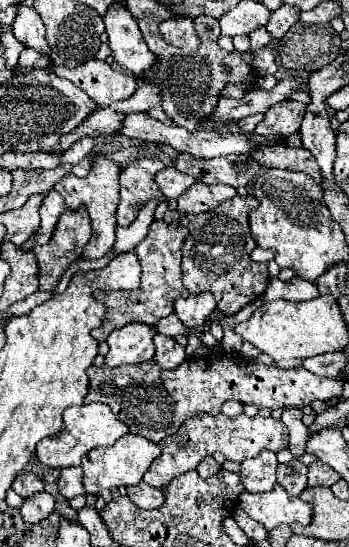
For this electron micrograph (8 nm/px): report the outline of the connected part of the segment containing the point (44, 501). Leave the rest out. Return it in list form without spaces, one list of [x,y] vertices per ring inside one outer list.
[[[42,490],[42,492],[26,498],[24,504],[22,504],[22,508],[20,508],[20,512],[22,512],[22,518],[26,522],[30,522],[30,524],[40,522],[50,512],[54,512],[54,498],[46,490]]]

